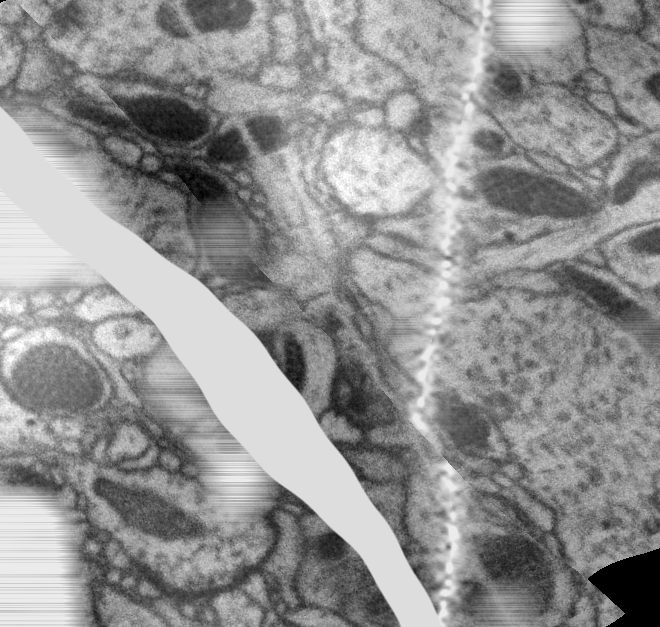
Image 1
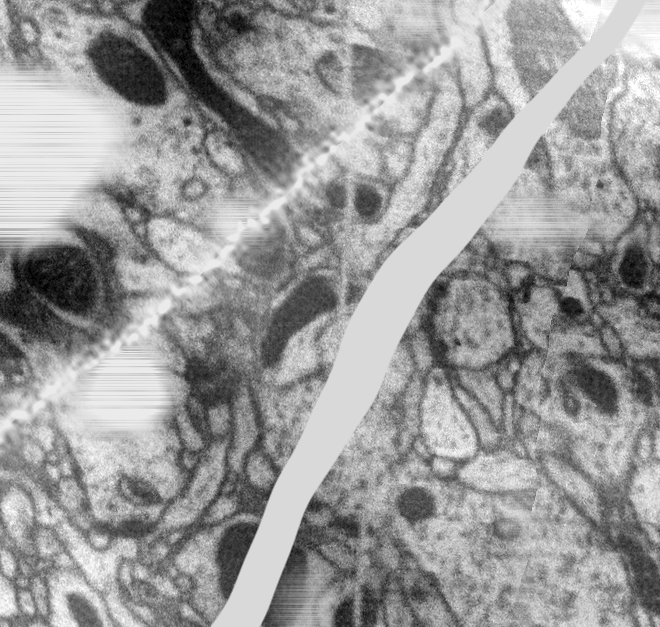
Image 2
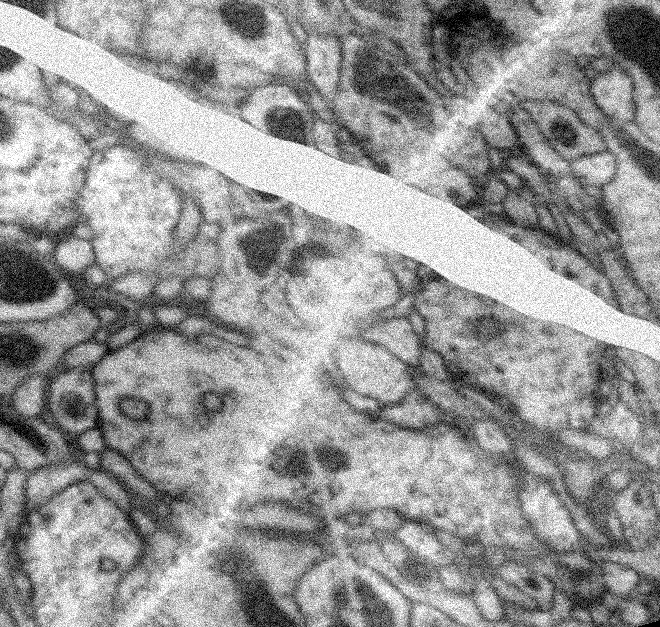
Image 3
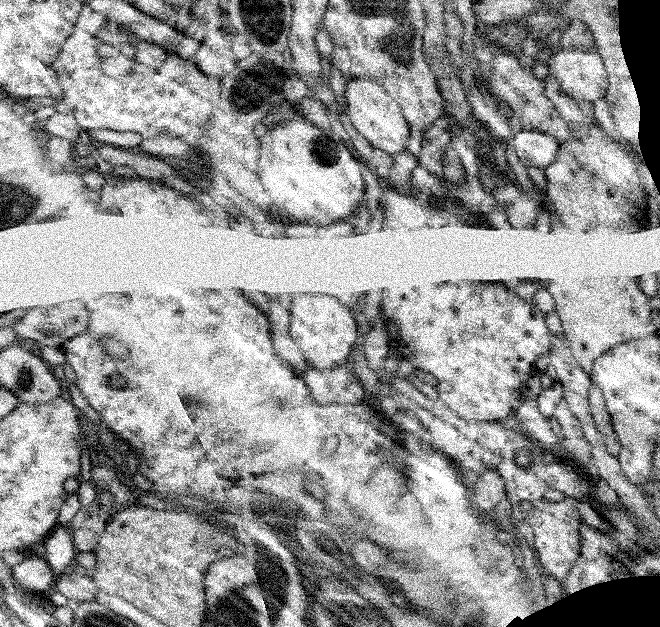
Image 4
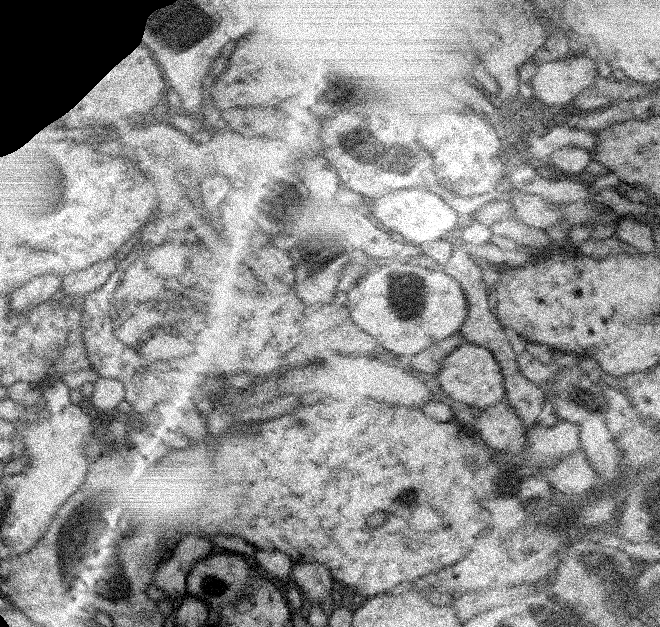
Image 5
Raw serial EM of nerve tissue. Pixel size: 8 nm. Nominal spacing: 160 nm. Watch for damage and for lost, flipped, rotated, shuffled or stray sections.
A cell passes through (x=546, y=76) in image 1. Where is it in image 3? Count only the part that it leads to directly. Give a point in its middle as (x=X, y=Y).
(x=575, y=140)

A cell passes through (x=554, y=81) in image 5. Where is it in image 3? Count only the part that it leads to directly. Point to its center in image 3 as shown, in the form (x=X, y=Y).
(x=614, y=90)

